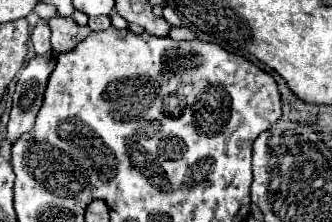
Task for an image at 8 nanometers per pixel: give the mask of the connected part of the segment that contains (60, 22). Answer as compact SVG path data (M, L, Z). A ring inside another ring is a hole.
M52 17L48 19L48 25L52 29L50 43L56 53L72 51L82 39L92 33L90 27L80 27L72 17Z

